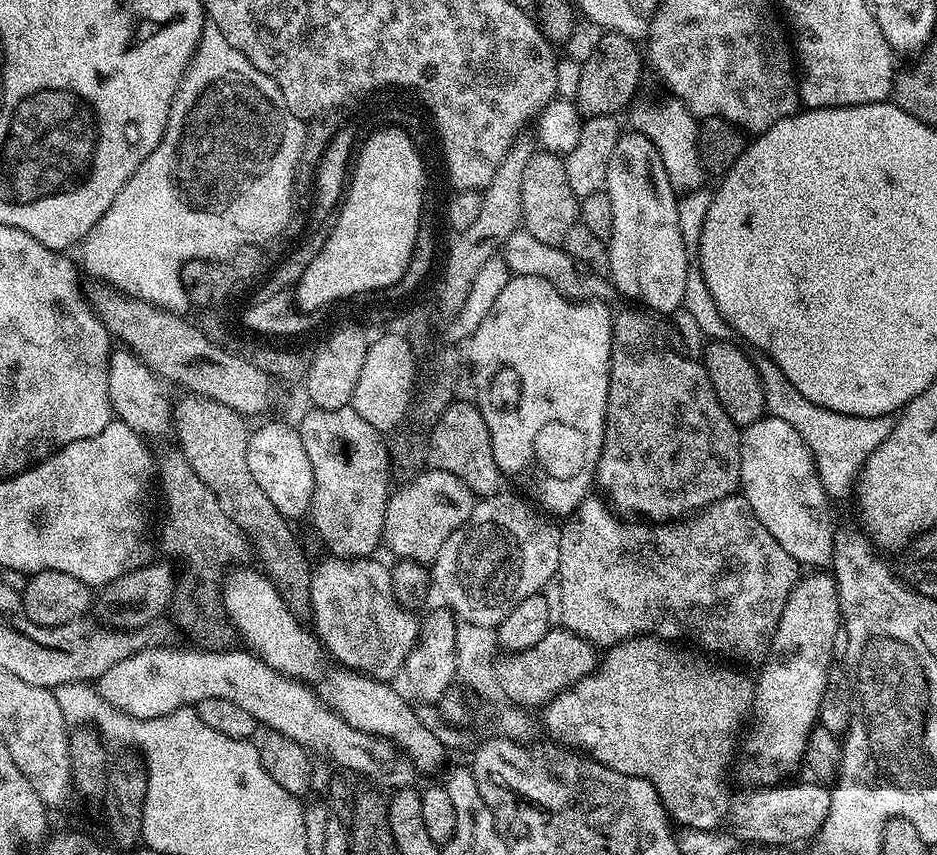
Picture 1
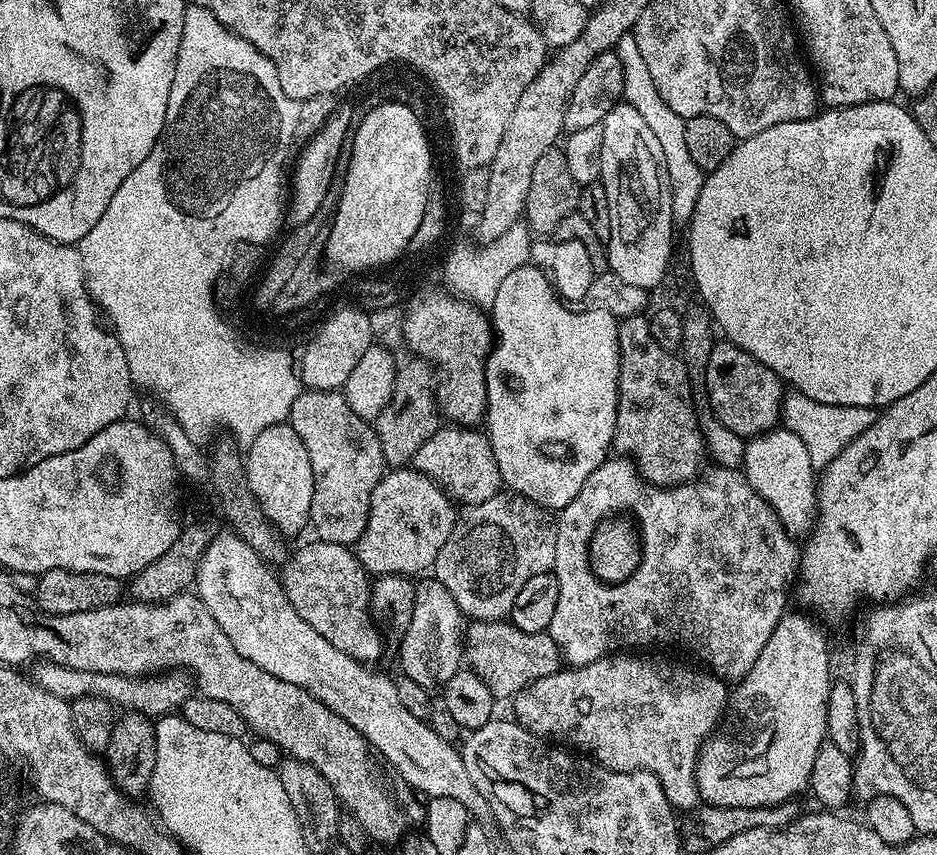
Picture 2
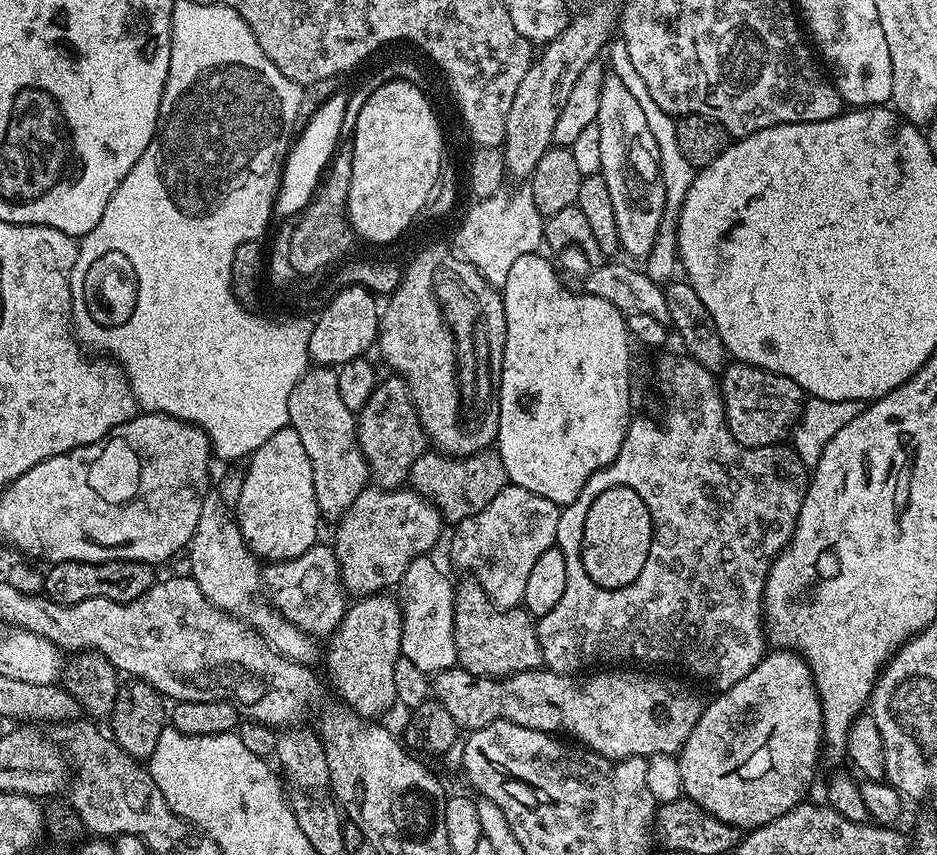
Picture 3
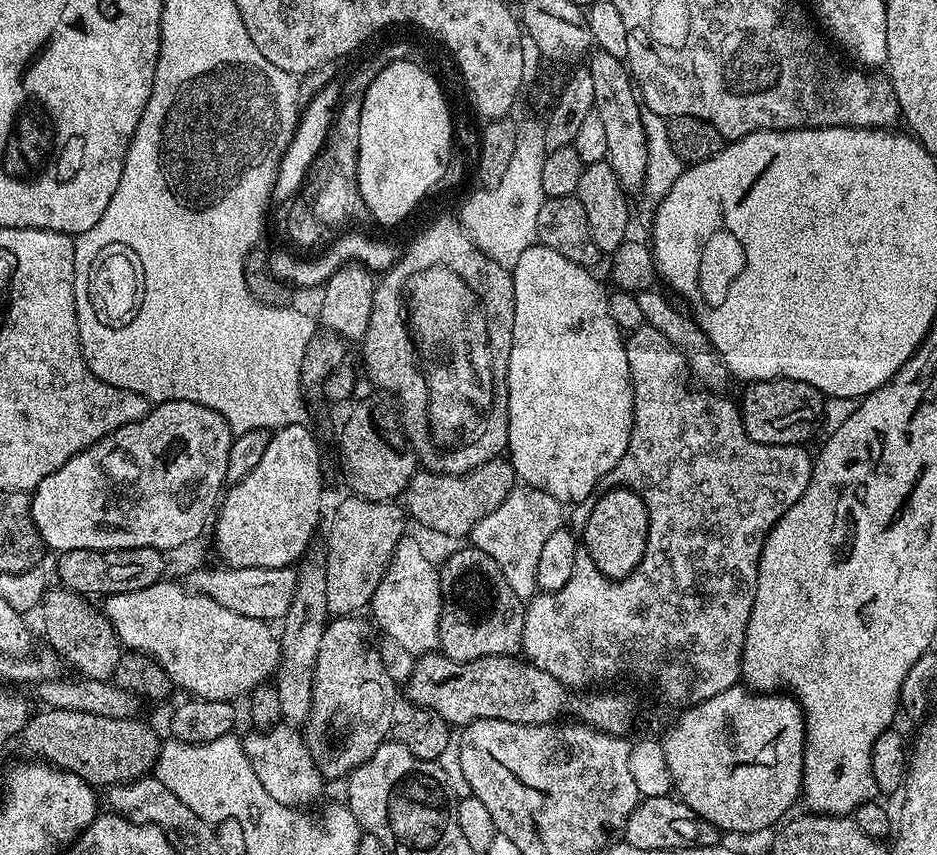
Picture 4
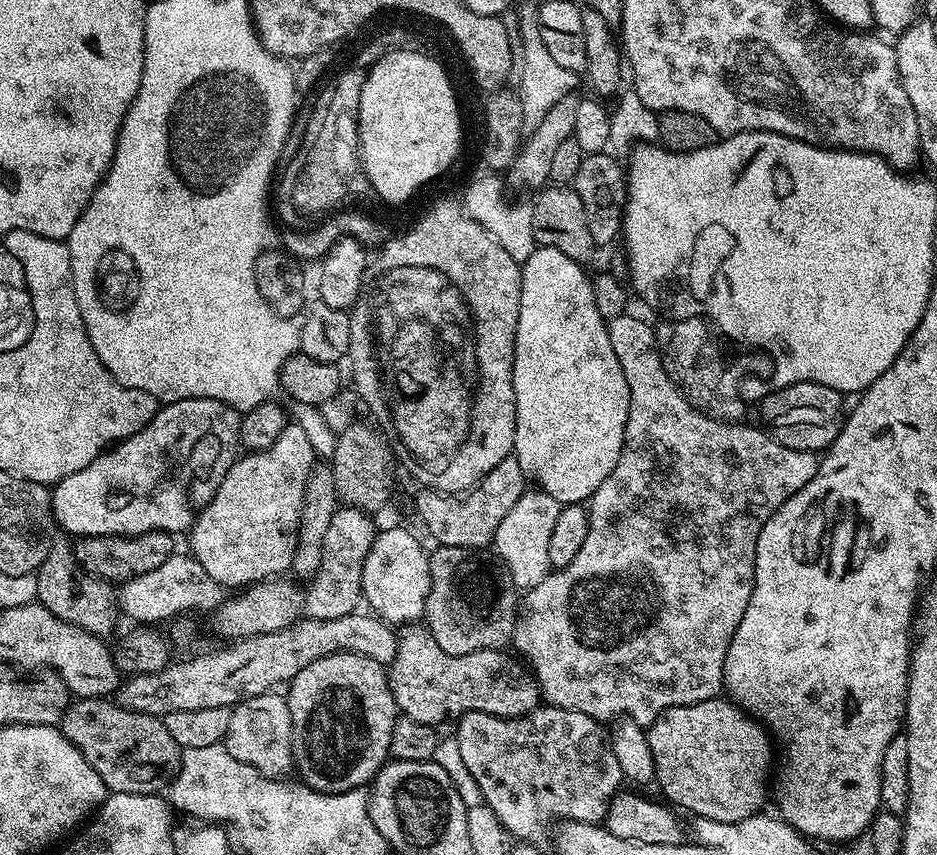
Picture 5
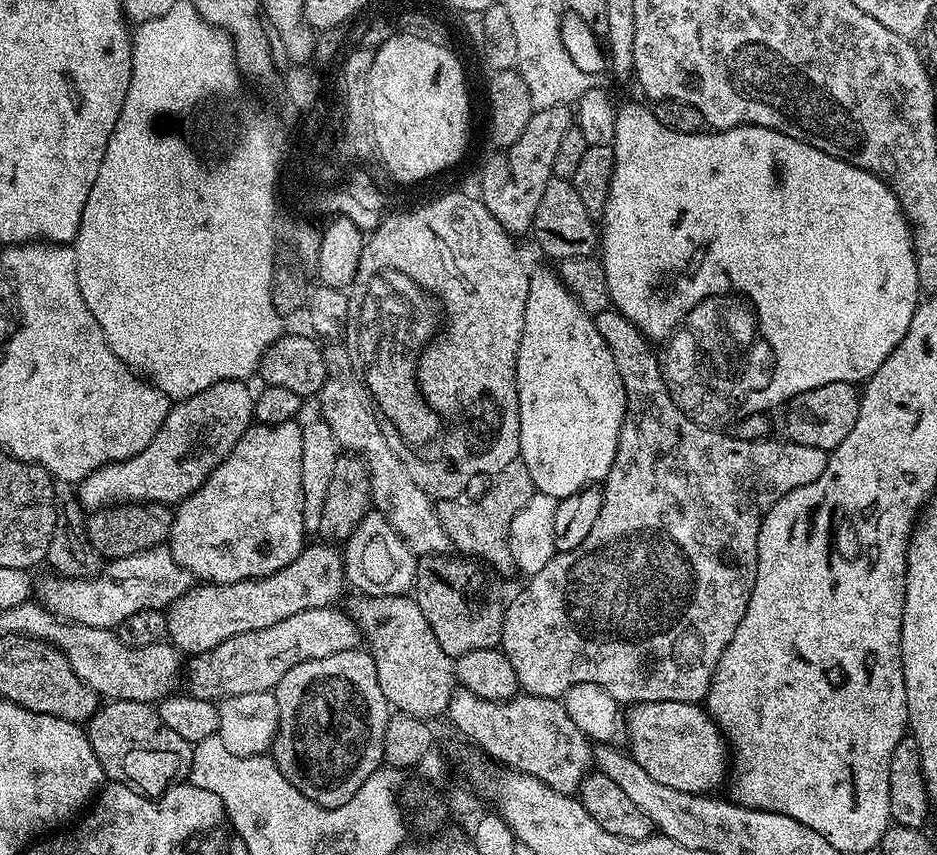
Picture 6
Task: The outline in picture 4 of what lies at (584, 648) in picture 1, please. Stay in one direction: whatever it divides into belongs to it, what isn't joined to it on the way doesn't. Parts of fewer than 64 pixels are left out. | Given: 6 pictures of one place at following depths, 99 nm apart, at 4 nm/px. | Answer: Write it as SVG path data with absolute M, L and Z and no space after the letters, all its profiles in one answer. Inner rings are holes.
M474 546L452 552L439 565L442 590L440 647L454 662L470 662L487 656L516 656L521 651L525 601L510 590L506 574L482 550Z

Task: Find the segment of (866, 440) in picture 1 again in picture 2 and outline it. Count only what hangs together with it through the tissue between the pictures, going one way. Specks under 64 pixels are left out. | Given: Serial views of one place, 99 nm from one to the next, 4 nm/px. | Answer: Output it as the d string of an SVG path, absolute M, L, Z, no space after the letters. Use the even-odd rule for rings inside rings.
M795 390L789 391L784 397L784 405L780 411L783 427L792 431L802 440L810 454L810 462L816 470L828 467L838 454L842 454L845 446L854 442L875 422L877 409L866 406L830 406L822 402L814 402L814 398L806 398L806 394Z

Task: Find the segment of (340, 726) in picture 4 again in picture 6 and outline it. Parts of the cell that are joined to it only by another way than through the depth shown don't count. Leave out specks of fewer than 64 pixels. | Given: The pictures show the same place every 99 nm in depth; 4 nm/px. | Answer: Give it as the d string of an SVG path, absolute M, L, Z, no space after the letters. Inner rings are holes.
M355 648L342 650L342 654L330 654L330 658L298 662L294 670L286 670L286 674L282 674L274 695L280 721L270 749L272 760L278 770L286 774L289 782L306 794L306 798L324 808L341 808L354 798L362 782L366 782L366 778L384 764L384 739L390 705L386 694L382 694L382 686L378 686L378 670L372 653Z

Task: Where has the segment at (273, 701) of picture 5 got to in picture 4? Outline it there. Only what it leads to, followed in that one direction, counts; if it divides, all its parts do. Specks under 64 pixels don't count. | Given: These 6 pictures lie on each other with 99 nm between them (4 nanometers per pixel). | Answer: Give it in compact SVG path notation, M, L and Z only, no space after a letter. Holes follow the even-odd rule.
M281 722L267 730L252 730L248 737L243 737L244 753L248 756L250 766L258 778L261 788L287 808L303 809L304 804L312 804L324 792L326 781L323 774L314 766L314 758L310 754L305 737L300 736L295 727Z

